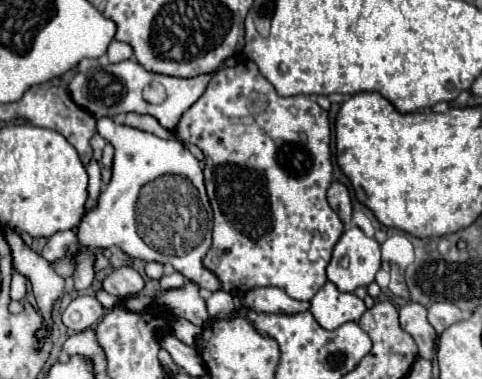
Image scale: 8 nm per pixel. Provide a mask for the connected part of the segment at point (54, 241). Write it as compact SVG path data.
M72 231L56 233L56 235L52 235L52 237L48 239L41 255L48 262L52 263L60 259L60 257L68 251L68 247L70 247L72 243L78 245L78 237L76 237L76 233L72 233Z

